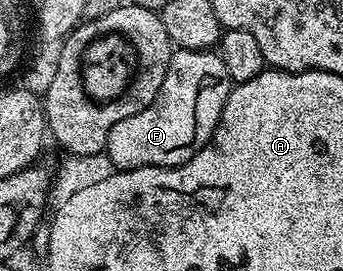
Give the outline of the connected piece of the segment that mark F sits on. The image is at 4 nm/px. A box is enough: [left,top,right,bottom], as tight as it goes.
[106,50,233,171]

